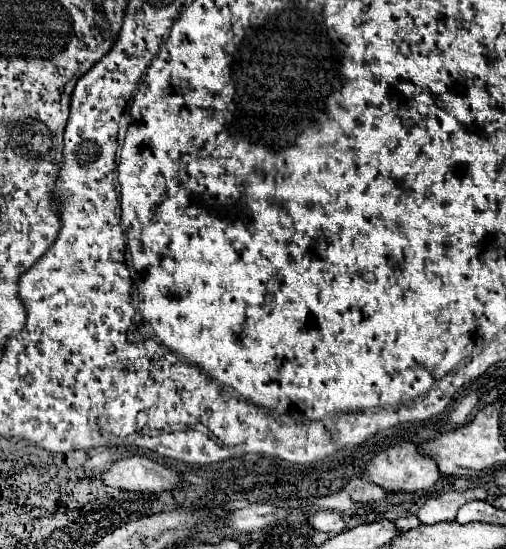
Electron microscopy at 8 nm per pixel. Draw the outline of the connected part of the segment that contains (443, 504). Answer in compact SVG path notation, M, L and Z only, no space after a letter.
M468 489L468 491L446 491L442 495L430 497L418 511L416 517L424 525L434 525L440 521L454 521L456 511L474 499L488 499L488 493L484 489Z

